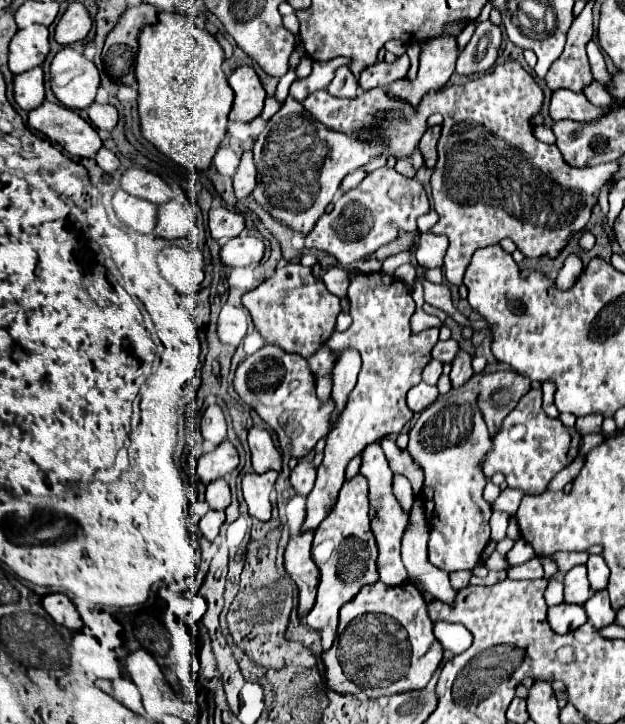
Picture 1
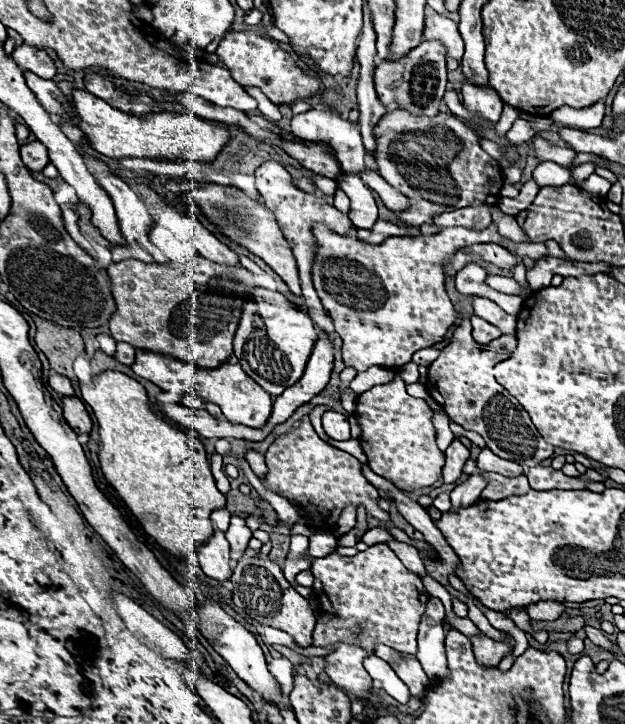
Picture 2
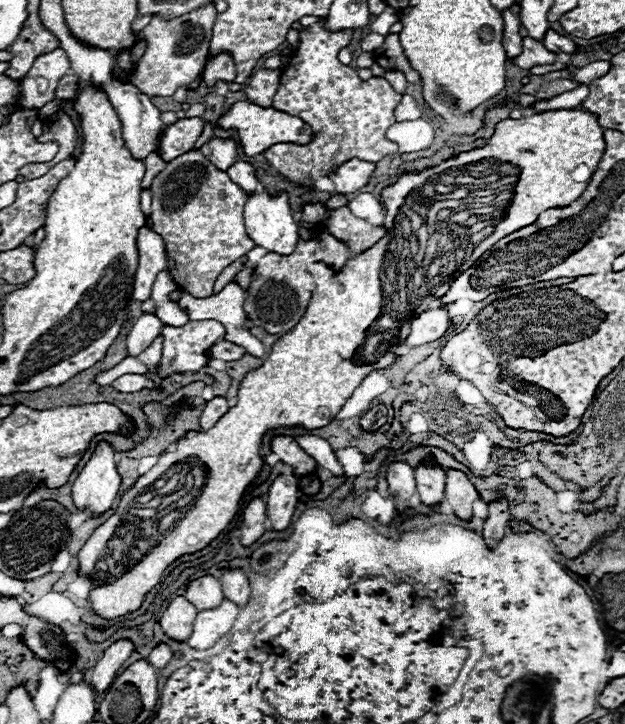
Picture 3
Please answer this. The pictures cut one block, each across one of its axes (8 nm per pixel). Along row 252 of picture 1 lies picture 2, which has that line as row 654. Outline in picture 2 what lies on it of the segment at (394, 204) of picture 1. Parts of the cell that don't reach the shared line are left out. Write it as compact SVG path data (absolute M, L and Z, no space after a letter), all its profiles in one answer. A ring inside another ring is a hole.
M374 544L356 556L340 556L332 552L324 558L314 558L310 566L316 582L316 596L326 596L336 620L318 622L314 628L314 646L334 644L336 650L326 656L326 674L330 680L358 698L368 696L372 680L362 666L362 660L374 654L374 642L382 642L406 654L416 654L416 634L426 612L422 598L426 590L422 580L408 572L396 554L386 544Z

